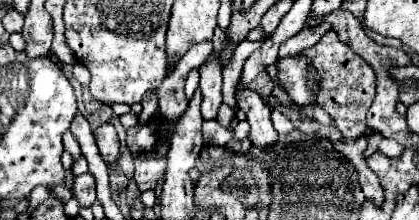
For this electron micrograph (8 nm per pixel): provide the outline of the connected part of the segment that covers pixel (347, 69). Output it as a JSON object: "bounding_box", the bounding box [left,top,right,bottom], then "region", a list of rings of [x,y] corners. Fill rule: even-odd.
{"bounding_box":[308,30,376,138],"region":[[[328,30],[316,46],[308,48],[308,58],[312,60],[312,64],[316,64],[316,70],[320,72],[320,106],[334,118],[336,128],[342,132],[344,138],[360,138],[368,128],[366,126],[366,112],[372,106],[374,96],[376,96],[376,72],[374,72],[374,68],[362,56],[352,52],[348,44],[340,42],[340,38],[334,30]]]}

